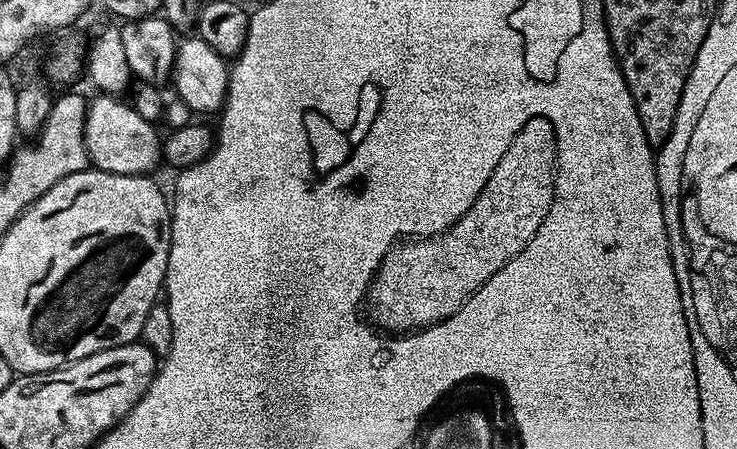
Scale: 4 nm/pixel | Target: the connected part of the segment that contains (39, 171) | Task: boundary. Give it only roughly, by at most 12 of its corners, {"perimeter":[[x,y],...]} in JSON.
{"perimeter":[[58,96],[21,145],[20,205],[85,171],[85,97]]}

